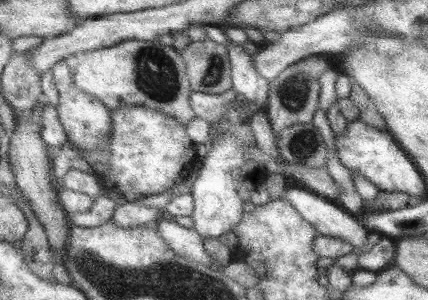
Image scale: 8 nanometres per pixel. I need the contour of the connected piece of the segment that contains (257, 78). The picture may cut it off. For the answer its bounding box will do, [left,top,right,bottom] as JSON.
[226,40,268,112]

